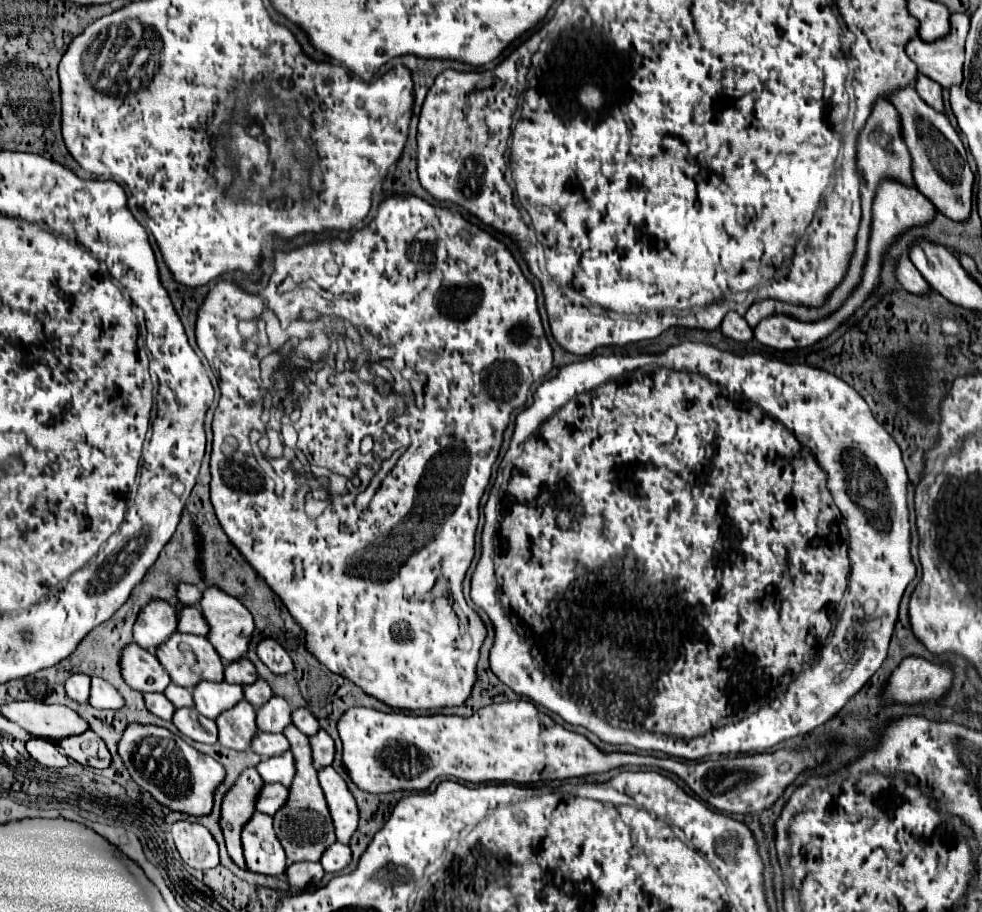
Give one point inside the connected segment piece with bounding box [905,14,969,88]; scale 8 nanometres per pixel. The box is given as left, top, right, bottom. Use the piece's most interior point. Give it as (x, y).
(941, 60)

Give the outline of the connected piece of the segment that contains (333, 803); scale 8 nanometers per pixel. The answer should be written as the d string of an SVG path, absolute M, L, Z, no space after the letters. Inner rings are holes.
M331 766L319 768L317 780L321 784L321 790L325 794L325 800L333 818L335 836L341 844L349 844L349 838L357 830L357 822L359 822L355 798L347 790L345 780Z

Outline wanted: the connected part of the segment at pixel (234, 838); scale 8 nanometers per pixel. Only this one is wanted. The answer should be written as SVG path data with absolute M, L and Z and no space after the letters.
M245 768L239 778L235 780L235 784L225 792L223 802L221 802L221 830L223 830L223 838L227 844L227 852L231 856L231 860L245 868L245 860L241 858L241 842L239 842L239 834L241 834L241 824L245 824L245 820L249 820L249 816L253 816L255 812L255 804L253 800L257 798L257 792L261 790L261 776L257 774L255 768Z

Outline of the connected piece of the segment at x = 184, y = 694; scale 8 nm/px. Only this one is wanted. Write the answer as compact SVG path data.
M169 684L169 688L165 688L163 692L167 696L167 700L175 706L175 708L183 708L183 706L193 706L193 698L191 698L191 690L189 688L181 688L177 684Z

